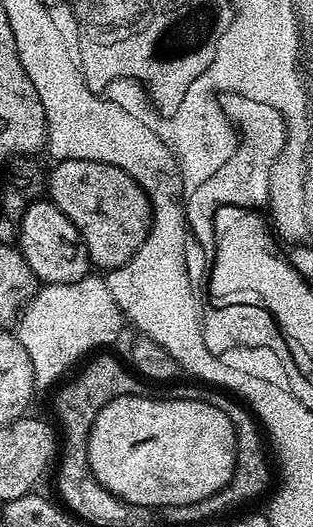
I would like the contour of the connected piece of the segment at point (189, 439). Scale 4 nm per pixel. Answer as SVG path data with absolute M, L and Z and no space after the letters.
M152 394L119 396L106 402L94 418L88 439L88 465L94 470L94 478L127 504L149 510L186 506L213 499L231 482L237 465L236 431L230 426L230 418L205 400L157 398Z

